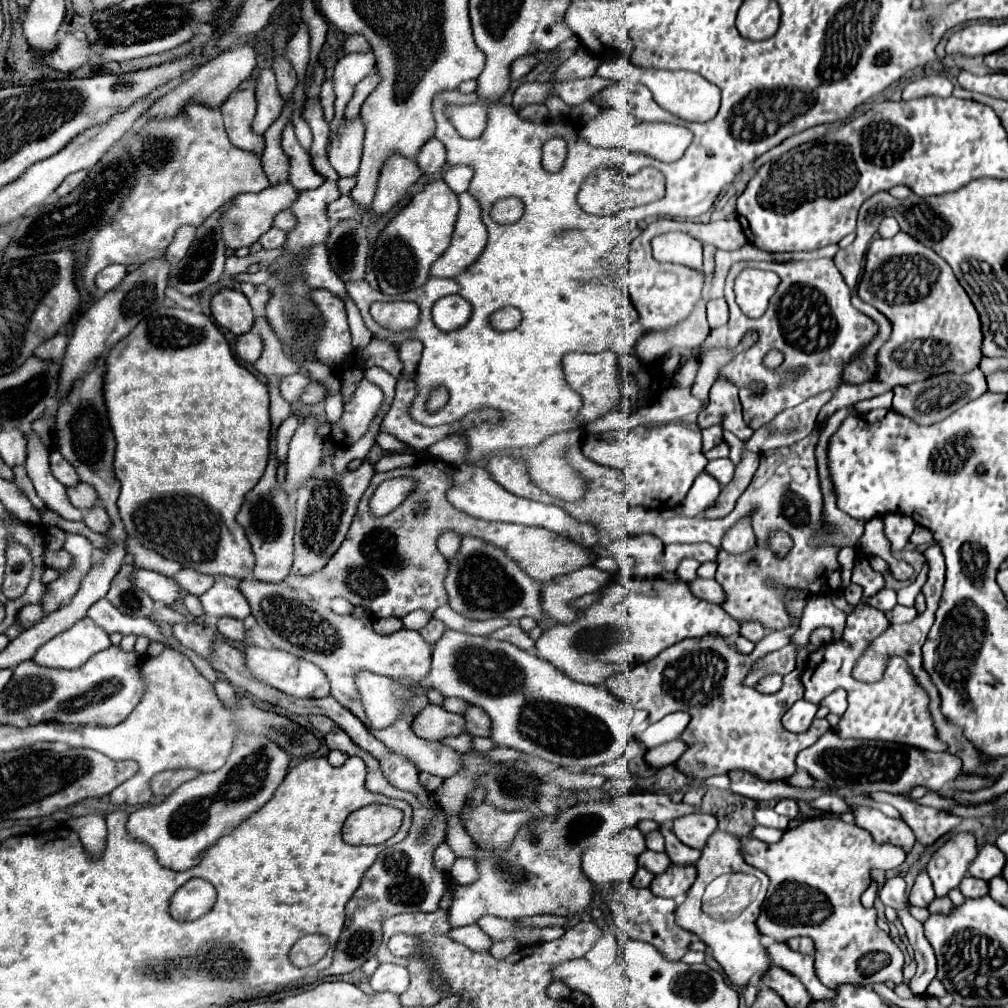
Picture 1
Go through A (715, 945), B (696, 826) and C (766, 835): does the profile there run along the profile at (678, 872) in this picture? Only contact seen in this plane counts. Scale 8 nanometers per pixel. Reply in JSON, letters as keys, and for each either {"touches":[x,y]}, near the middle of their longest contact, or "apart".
{"A":{"touches":[691,885]},"B":"apart","C":"apart"}

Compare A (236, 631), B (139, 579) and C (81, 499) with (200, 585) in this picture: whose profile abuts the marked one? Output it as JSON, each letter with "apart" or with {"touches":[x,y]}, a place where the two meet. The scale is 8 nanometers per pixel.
{"A":"apart","B":{"touches":[178,585]},"C":"apart"}

